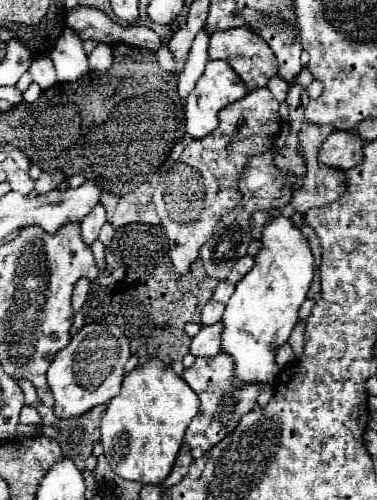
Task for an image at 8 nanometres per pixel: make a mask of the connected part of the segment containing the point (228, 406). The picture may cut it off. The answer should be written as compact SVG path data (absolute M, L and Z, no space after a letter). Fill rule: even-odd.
M220 353L218 357L212 357L210 361L196 359L194 365L182 373L184 381L200 397L198 415L192 419L192 423L188 425L186 435L184 435L184 443L188 443L192 447L194 459L200 459L214 445L218 445L230 431L234 431L234 427L238 425L242 415L252 411L256 405L256 397L258 397L262 385L248 385L246 389L234 389L234 385L230 385L232 369L234 369L234 361L230 361L224 353Z

